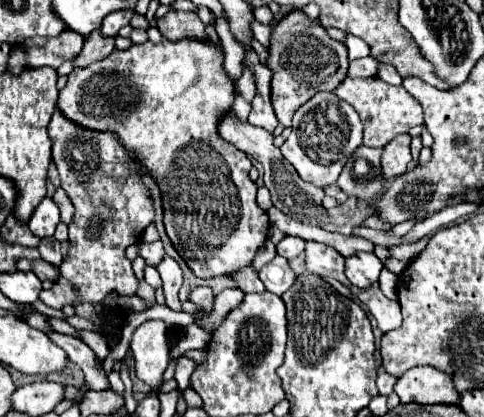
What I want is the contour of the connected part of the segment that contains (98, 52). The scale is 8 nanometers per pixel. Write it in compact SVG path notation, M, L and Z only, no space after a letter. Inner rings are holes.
M98 27L98 29L94 29L94 33L90 33L90 37L84 39L84 49L74 59L74 63L76 63L76 67L86 67L92 61L98 61L98 59L110 55L112 51L114 51L114 39L102 37L102 31Z

